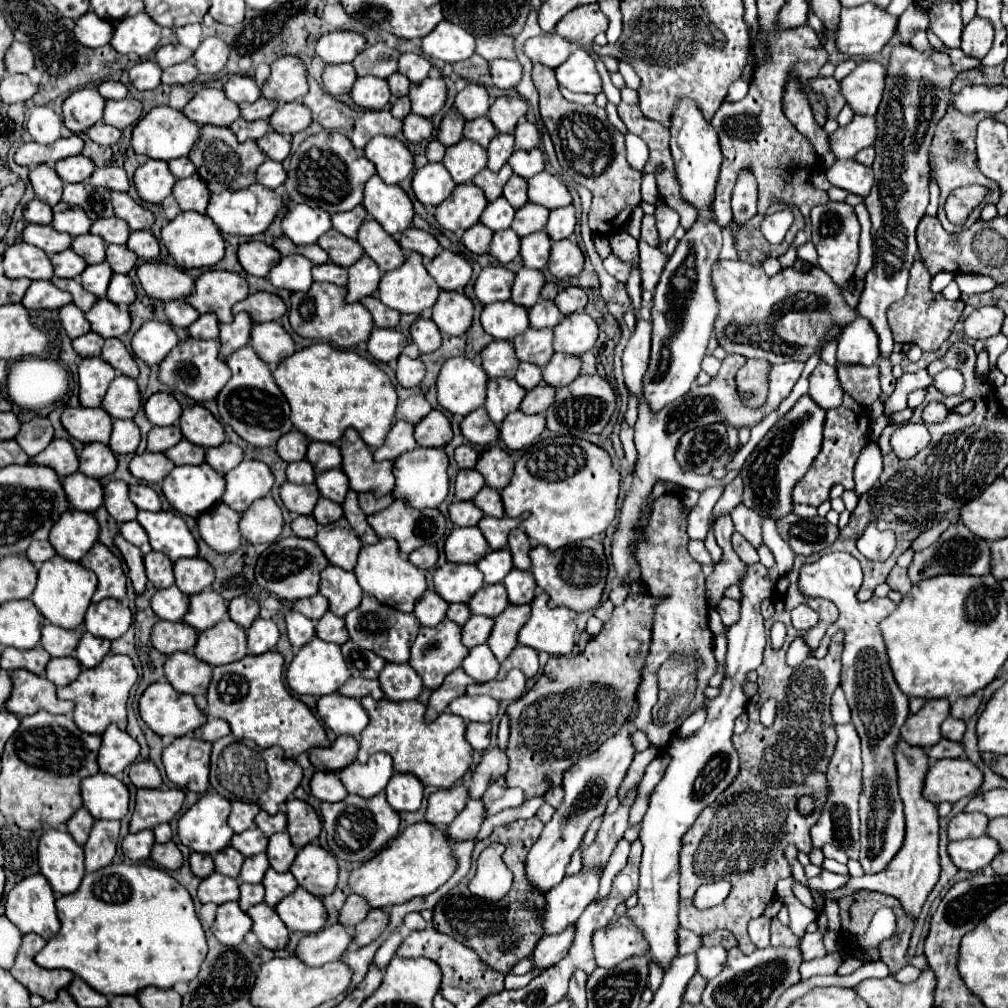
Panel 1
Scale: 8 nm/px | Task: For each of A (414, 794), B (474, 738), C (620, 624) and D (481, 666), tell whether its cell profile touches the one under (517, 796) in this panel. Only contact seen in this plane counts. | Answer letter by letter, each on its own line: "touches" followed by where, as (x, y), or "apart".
A: apart
B: apart
C: touches (521, 788)
D: apart

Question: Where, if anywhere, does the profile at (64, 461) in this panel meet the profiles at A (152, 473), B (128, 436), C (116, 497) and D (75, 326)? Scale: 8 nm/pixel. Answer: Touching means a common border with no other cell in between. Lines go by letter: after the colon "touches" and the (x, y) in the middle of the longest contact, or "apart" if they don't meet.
A: apart
B: apart
C: apart
D: apart

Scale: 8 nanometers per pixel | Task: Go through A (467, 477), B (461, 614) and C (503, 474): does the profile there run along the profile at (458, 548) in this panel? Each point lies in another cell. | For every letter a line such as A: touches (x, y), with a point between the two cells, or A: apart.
A: apart
B: apart
C: apart

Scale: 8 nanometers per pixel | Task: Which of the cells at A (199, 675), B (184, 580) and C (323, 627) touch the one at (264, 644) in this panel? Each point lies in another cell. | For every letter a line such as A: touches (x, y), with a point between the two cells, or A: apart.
A: apart
B: apart
C: apart

